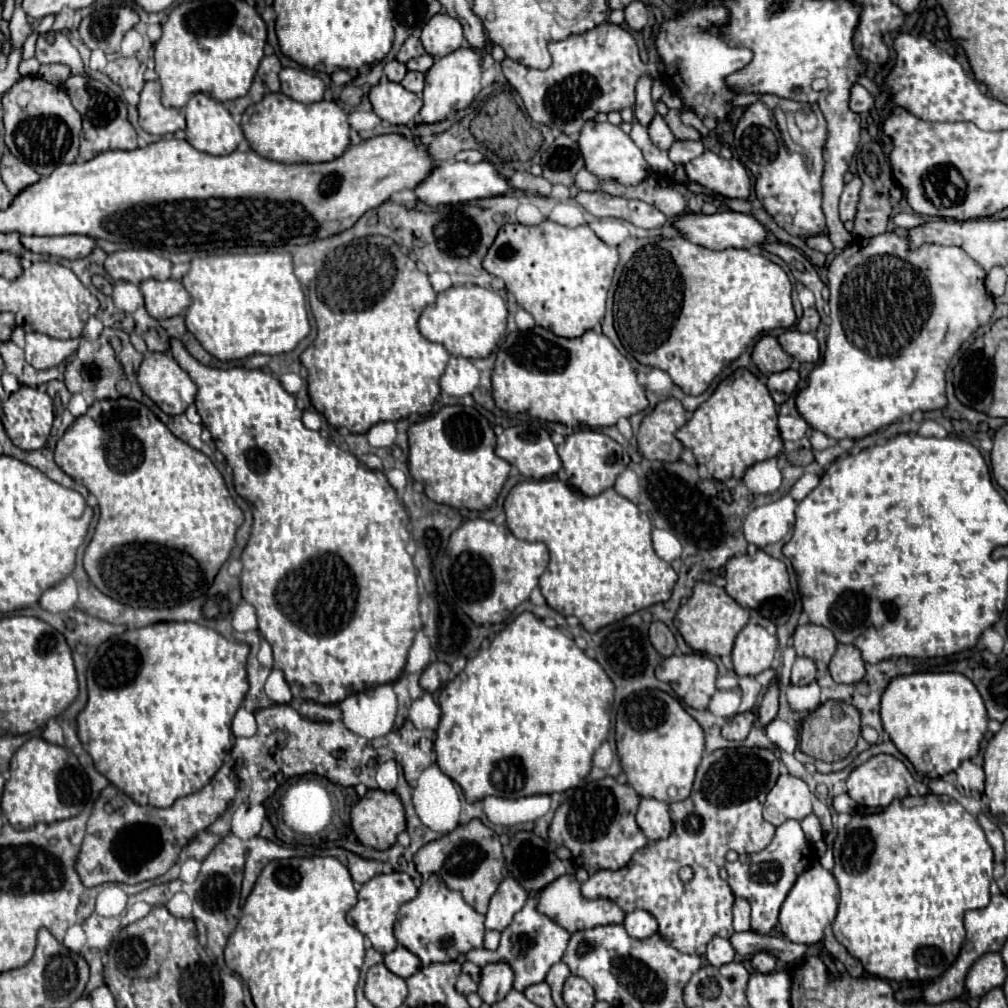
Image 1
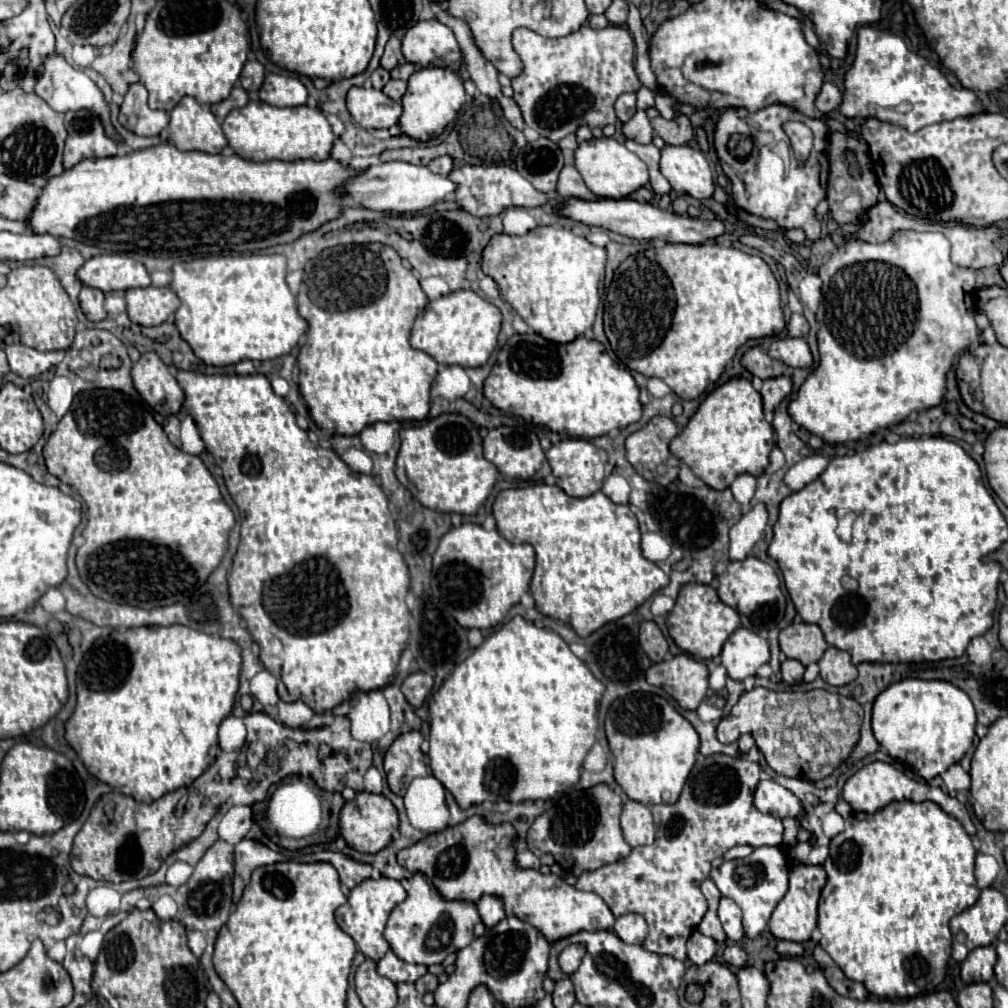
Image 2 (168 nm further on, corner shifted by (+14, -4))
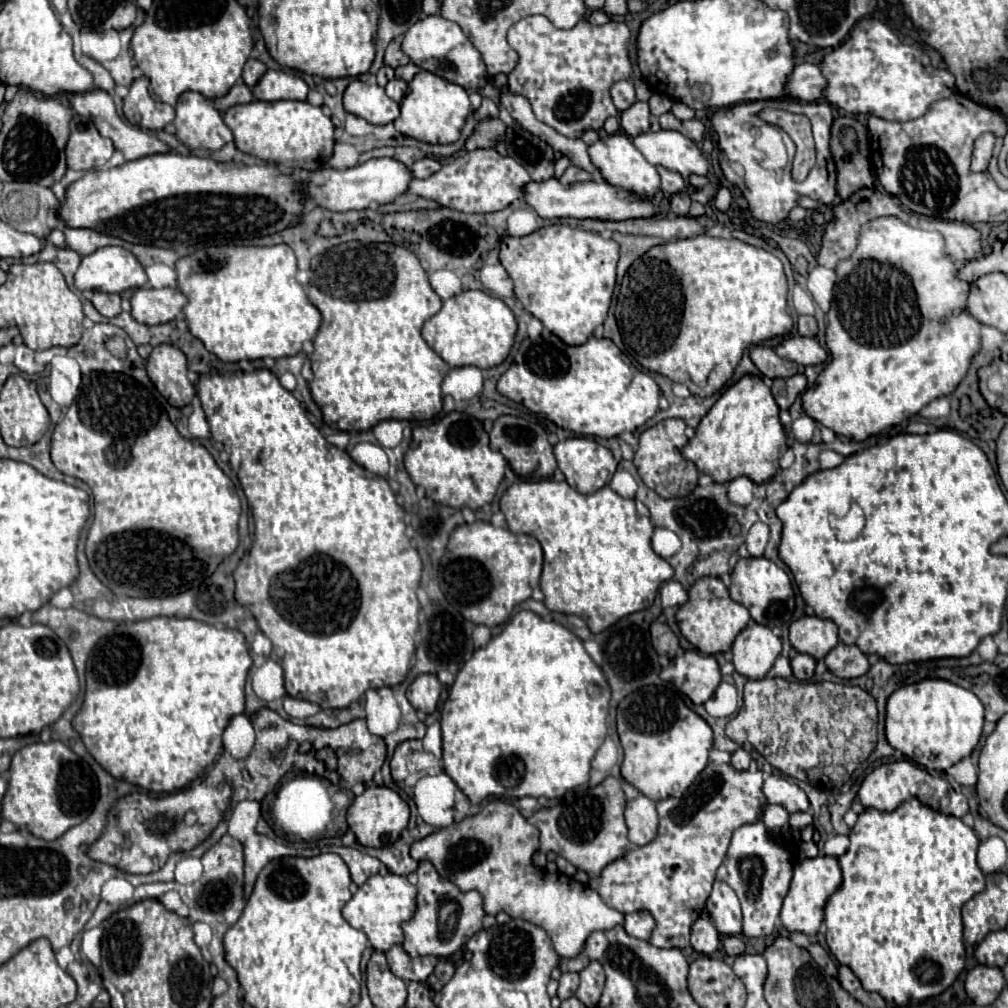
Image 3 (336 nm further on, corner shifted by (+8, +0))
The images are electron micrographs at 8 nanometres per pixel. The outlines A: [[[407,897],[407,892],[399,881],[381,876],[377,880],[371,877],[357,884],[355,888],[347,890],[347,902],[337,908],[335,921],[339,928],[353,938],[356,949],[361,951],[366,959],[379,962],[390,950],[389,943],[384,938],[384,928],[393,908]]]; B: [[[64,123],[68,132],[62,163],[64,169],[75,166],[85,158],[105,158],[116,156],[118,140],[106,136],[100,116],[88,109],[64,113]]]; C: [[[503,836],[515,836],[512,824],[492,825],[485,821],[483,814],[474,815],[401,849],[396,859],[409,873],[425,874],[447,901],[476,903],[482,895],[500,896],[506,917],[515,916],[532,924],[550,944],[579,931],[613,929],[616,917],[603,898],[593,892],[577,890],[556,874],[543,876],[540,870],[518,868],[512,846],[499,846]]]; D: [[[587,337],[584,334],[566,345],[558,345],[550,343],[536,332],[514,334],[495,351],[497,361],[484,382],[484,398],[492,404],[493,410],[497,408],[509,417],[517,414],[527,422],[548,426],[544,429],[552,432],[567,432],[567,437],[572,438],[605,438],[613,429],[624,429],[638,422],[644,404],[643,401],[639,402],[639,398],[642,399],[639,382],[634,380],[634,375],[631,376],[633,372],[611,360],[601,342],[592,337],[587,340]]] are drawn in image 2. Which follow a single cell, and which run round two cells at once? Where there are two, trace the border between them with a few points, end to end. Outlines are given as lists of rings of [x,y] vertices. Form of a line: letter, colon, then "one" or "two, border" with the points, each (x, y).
A: one
B: one
C: one
D: one

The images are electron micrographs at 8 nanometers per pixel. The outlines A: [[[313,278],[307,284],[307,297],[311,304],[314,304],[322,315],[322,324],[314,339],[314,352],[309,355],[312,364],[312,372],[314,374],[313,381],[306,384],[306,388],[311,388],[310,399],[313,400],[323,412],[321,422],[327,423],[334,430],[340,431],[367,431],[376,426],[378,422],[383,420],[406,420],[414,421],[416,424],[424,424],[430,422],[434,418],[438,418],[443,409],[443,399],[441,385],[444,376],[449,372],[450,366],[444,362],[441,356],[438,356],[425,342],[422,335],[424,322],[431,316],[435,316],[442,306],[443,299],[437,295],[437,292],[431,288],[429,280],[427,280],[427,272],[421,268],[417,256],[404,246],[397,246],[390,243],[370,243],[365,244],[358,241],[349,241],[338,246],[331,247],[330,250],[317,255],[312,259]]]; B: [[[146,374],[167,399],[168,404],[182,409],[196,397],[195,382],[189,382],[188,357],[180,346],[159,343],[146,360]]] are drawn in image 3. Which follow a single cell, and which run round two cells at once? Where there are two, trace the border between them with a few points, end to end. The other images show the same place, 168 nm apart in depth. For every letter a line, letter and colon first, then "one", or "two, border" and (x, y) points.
A: one
B: one

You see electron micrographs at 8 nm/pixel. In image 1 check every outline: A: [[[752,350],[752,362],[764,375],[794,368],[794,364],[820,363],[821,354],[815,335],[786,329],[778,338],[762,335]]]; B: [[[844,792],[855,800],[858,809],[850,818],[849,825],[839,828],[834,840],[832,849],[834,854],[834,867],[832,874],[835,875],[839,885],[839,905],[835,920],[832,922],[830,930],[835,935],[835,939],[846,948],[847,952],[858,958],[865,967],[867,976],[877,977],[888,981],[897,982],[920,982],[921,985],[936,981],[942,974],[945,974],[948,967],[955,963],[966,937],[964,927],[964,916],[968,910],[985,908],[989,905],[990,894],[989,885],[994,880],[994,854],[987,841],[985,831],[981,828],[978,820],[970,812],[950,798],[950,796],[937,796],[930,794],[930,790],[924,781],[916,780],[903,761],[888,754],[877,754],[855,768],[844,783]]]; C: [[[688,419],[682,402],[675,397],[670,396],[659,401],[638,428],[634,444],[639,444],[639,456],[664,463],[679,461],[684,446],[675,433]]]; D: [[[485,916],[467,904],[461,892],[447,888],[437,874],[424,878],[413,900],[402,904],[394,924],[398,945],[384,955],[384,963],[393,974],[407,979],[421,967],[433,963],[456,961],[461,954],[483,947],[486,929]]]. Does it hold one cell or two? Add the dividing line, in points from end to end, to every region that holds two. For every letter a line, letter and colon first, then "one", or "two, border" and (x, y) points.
A: two, border (778, 338), (779, 345), (795, 362)
B: two, border (929, 794), (907, 795), (893, 799), (885, 806), (858, 807)
C: one
D: two, border (398, 945), (404, 945), (411, 951), (420, 960), (422, 966)

